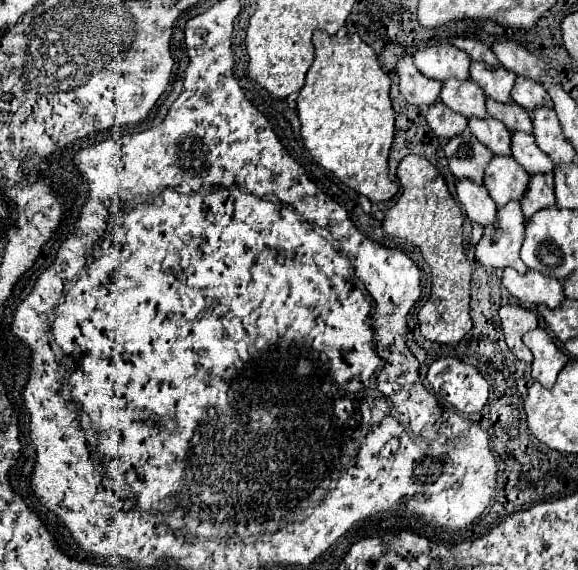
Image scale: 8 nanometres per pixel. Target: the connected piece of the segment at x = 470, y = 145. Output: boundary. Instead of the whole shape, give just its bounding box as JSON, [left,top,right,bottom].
[443,130,493,184]

